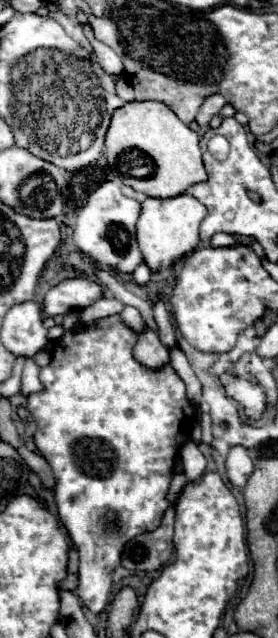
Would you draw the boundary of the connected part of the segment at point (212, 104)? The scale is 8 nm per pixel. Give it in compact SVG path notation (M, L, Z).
M212 95L212 97L208 97L208 99L204 101L200 113L196 115L196 123L198 123L200 127L208 127L208 123L212 121L212 117L218 115L224 105L226 105L226 99L224 99L222 95Z

